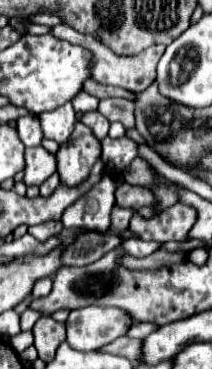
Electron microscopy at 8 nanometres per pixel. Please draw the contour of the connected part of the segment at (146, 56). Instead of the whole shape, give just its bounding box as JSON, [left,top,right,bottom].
[51,24,165,92]

